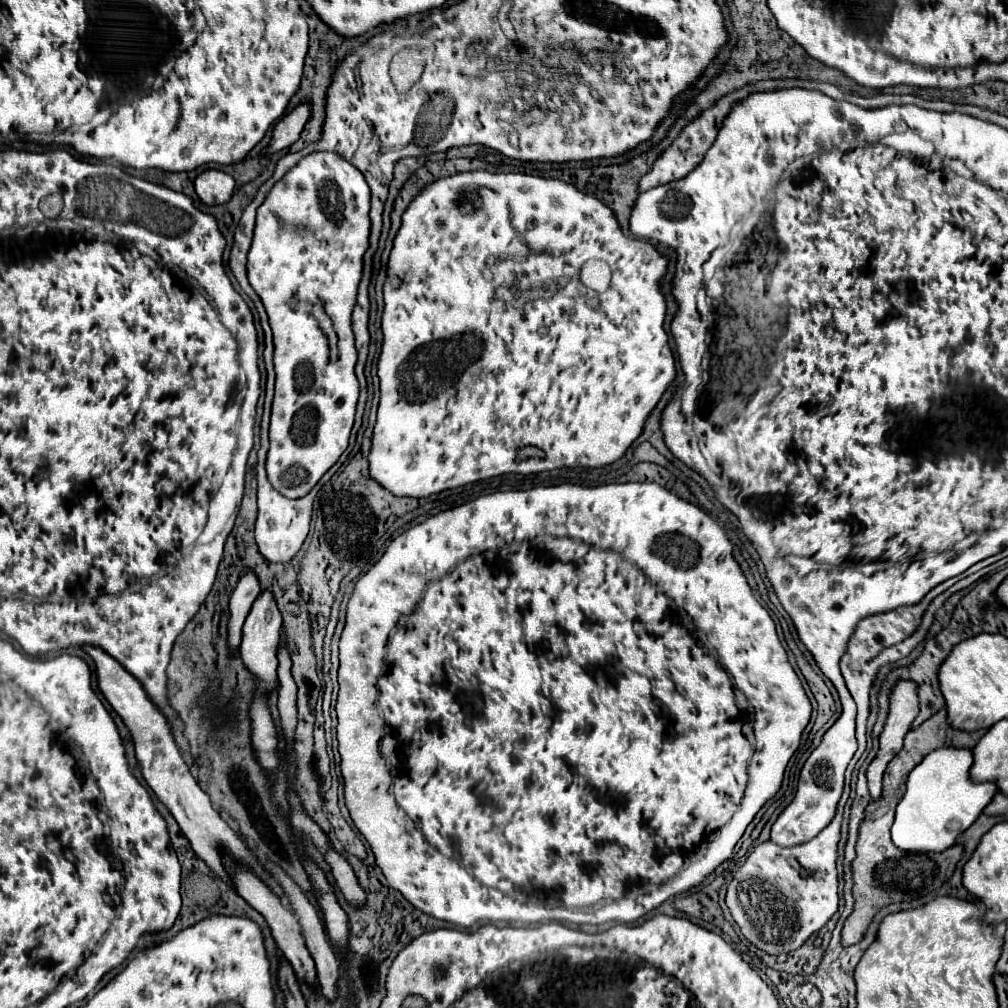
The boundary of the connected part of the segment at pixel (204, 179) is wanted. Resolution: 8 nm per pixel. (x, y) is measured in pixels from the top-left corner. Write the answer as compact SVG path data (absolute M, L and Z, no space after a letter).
M206 169L196 177L194 189L204 205L222 205L232 197L234 179L224 171Z

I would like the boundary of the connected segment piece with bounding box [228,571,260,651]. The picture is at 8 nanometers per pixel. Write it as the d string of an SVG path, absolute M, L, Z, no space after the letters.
M248 571L236 585L230 597L230 619L228 619L228 649L236 651L242 639L242 625L250 613L252 603L260 595L260 583L252 571Z

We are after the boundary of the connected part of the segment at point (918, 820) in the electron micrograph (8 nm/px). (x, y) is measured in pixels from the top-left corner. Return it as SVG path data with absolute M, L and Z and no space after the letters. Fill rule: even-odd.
M942 747L942 749L936 749L936 751L928 753L924 757L924 761L912 769L912 773L908 775L906 793L904 793L902 801L898 803L898 807L896 807L896 819L894 819L894 825L892 825L892 841L894 841L894 845L898 849L902 849L902 851L936 851L936 853L940 853L940 851L952 847L956 843L956 837L962 831L966 831L978 819L982 809L996 795L998 785L988 783L988 781L984 781L984 783L970 781L972 763L974 763L974 757L972 757L970 749ZM952 819L956 819L960 823L958 831L946 831L946 825Z

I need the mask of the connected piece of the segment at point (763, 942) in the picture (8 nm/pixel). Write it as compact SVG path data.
M822 831L812 841L786 849L766 841L748 855L728 885L726 905L752 945L770 955L790 953L830 921L838 911L838 841L840 831Z

